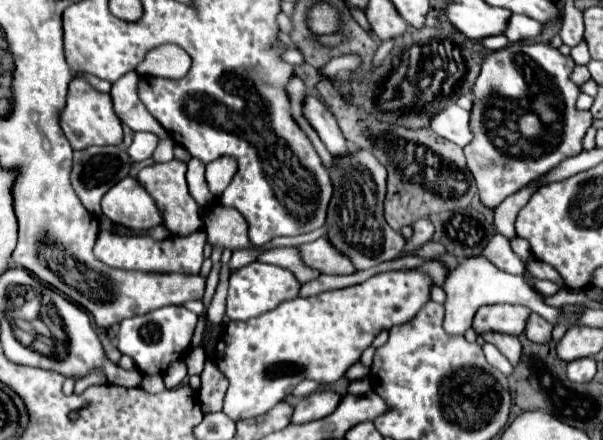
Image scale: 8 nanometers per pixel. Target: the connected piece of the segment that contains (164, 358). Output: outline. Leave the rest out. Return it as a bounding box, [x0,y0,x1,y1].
[118,306,198,374]

